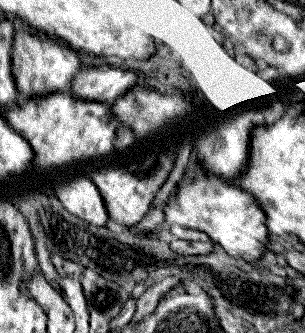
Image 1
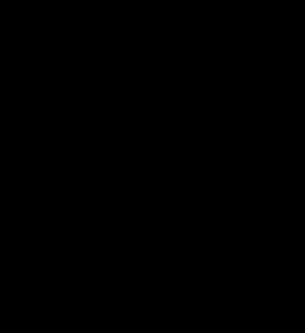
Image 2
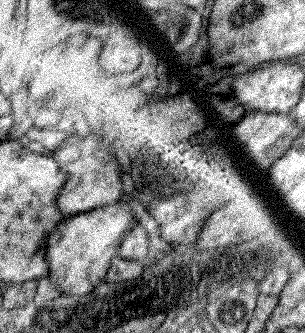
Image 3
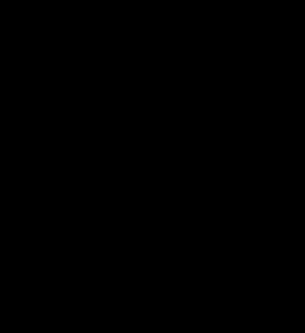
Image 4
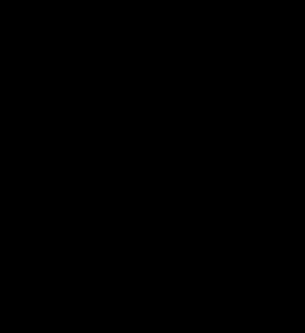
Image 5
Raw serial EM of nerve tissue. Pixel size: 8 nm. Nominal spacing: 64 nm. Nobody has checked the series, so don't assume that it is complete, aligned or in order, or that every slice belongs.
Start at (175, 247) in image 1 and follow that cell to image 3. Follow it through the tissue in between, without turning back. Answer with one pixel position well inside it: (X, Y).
(118, 271)

